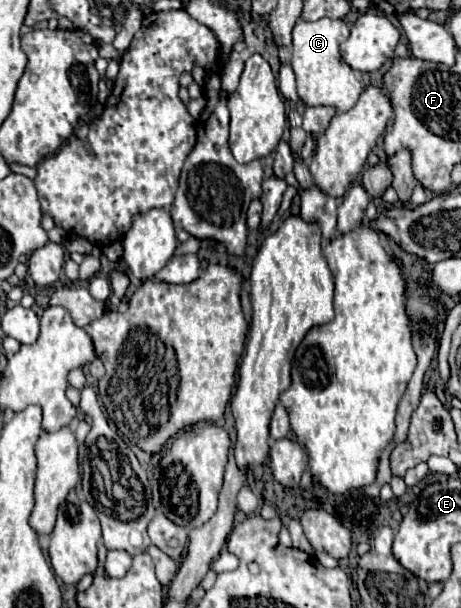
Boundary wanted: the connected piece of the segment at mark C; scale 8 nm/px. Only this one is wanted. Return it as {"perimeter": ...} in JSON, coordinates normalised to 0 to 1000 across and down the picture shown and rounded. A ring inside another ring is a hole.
{"perimeter":[[[696,30],[688,36],[649,33],[636,46],[636,118],[644,128],[644,155],[666,174],[722,174],[731,184],[761,181],[787,148],[770,118],[735,89],[740,69],[757,63],[757,43],[744,33]]]}

